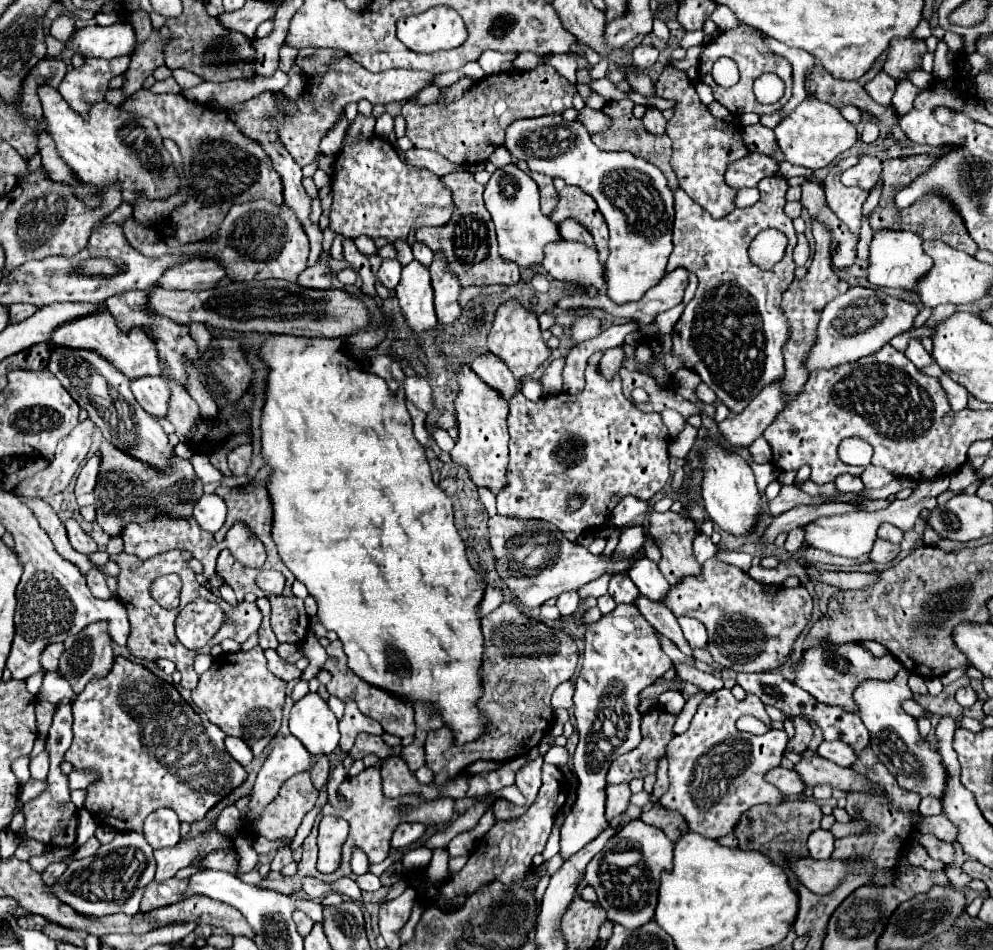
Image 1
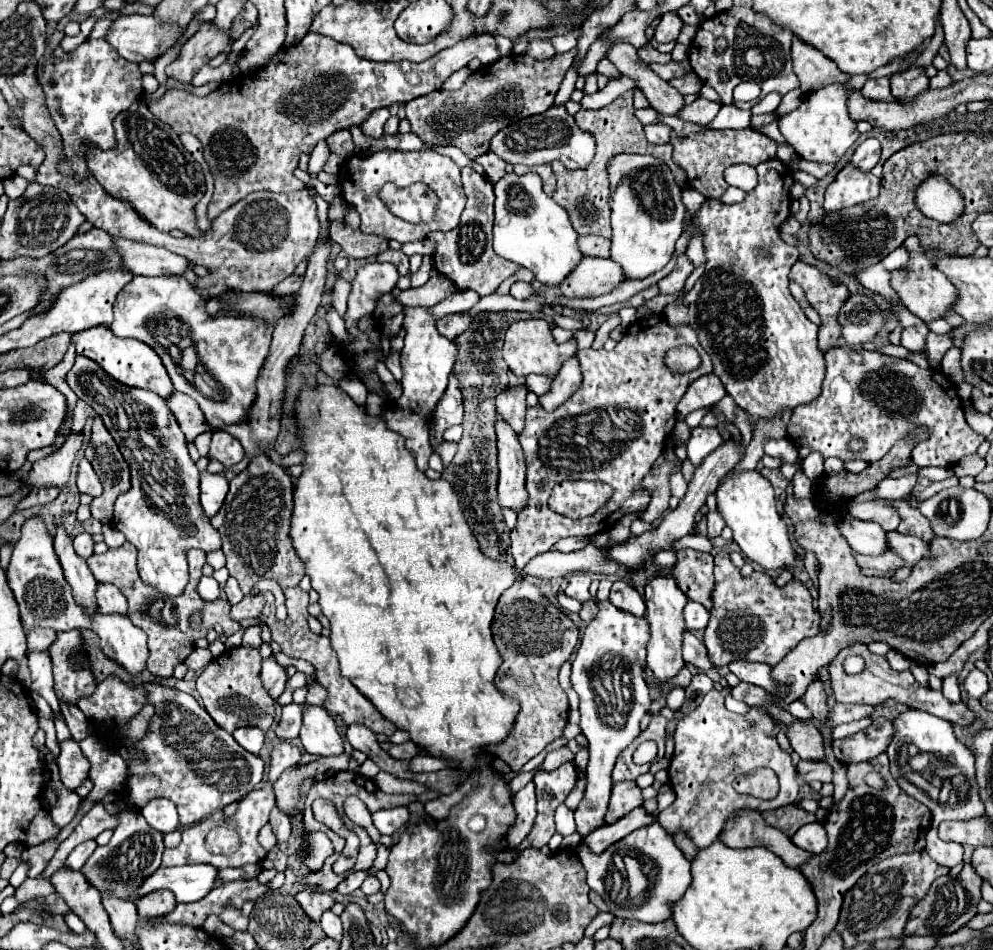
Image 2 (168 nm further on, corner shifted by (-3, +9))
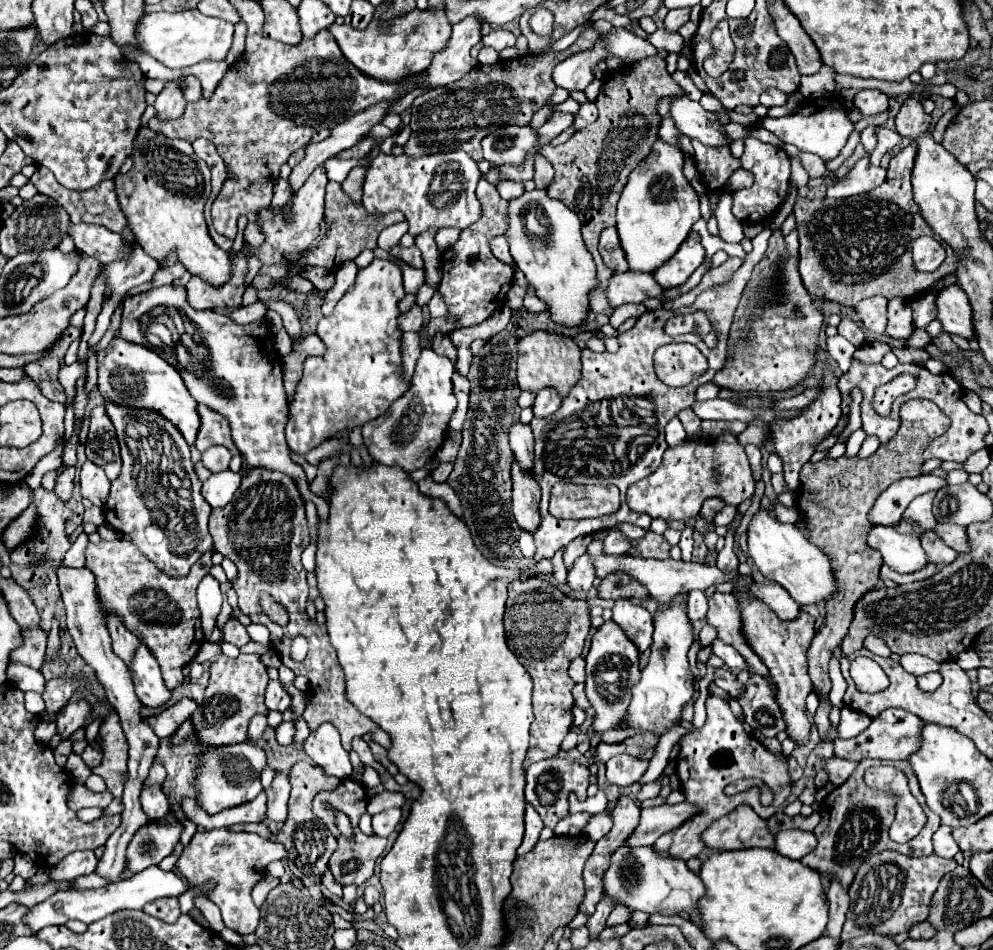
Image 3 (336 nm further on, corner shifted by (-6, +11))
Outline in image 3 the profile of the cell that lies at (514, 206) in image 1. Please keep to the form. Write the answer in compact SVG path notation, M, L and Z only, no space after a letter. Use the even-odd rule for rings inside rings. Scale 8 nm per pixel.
M542 189L526 191L522 197L510 201L508 213L510 213L508 217L510 227L506 231L506 237L510 241L510 255L516 267L526 275L528 285L534 287L536 297L546 303L550 319L564 327L582 325L590 313L590 293L598 287L598 281L596 281L596 263L582 241L580 219L564 203L550 199ZM530 209L542 209L546 213L548 217L546 239L540 239L526 231L524 215Z

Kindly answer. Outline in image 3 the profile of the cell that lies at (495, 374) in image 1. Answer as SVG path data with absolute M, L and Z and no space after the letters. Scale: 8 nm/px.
M514 421L508 437L510 437L510 447L514 451L516 461L520 461L520 465L524 465L524 469L530 473L534 467L534 437L532 437L530 425Z

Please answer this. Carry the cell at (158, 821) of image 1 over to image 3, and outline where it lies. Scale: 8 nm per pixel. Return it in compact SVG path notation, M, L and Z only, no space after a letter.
M158 785L152 787L142 787L142 795L140 795L140 803L144 813L152 819L152 821L162 821L168 815L168 799L162 793L162 789Z

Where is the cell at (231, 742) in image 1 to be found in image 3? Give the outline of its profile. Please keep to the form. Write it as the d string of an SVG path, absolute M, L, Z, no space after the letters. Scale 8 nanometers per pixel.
M258 713L258 715L254 715L254 717L252 717L252 721L250 721L248 737L250 737L250 739L258 739L258 737L262 737L264 729L266 729L266 715Z

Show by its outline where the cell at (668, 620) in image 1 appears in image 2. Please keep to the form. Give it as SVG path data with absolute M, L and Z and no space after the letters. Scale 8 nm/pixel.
M685 629L683 659L685 659L687 663L693 663L693 665L705 669L705 671L711 667L711 661L709 661L709 657L707 657L707 651L705 651L703 641L701 641L697 635L693 635L689 629Z

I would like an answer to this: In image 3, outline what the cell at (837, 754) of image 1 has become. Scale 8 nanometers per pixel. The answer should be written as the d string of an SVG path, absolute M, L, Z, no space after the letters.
M886 709L876 717L868 729L864 729L860 735L850 739L836 739L834 741L834 755L842 759L862 761L862 759L888 759L888 761L900 761L908 759L916 749L920 749L920 731L924 729L924 721L920 717L904 711L904 709Z

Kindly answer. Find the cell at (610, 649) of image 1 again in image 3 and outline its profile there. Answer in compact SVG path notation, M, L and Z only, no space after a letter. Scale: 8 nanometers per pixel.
M604 623L592 637L590 651L586 655L586 695L596 711L596 719L592 723L594 731L604 733L610 729L618 729L620 723L628 715L630 689L640 679L638 667L638 649L624 635L624 631L614 623Z

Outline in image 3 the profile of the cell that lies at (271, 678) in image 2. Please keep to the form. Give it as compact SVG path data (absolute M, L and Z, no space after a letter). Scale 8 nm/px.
M270 681L266 689L266 707L268 711L284 713L290 707L290 695L282 689L280 681Z

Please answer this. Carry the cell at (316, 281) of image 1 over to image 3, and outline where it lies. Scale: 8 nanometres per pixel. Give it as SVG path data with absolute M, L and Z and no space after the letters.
M256 301L256 303L252 303L252 305L242 305L242 307L238 307L238 309L234 309L232 313L230 313L230 319L232 321L236 321L238 325L248 325L248 323L254 323L254 321L260 321L260 319L264 319L266 317L266 305L264 303L260 303L260 301Z

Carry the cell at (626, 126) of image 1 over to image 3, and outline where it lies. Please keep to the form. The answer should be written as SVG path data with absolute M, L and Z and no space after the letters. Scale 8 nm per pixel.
M646 57L642 61L624 65L618 71L610 71L600 87L596 105L598 105L598 119L576 131L564 145L558 147L542 147L540 153L552 163L556 175L552 185L548 185L546 193L552 199L562 201L568 209L572 209L582 221L582 237L592 253L596 267L598 267L598 289L590 295L592 311L602 315L612 315L614 307L608 303L606 285L612 277L612 271L604 265L596 245L600 233L616 223L616 203L620 193L628 181L628 173L636 169L644 157L648 157L652 145L658 139L660 129L660 115L656 111L656 103L666 97L682 93L682 87L674 83L674 79L666 71L666 61L662 57Z

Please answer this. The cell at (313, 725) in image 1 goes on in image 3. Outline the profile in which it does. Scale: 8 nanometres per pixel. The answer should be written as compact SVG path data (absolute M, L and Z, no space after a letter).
M324 723L312 731L304 743L304 751L314 761L314 765L324 771L324 775L336 777L340 781L350 777L352 763L340 743L340 733L334 725Z

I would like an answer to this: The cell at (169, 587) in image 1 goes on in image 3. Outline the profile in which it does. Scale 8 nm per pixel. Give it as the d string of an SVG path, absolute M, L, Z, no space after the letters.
M106 403L106 411L116 427L120 455L122 455L120 475L116 477L116 481L112 481L110 497L104 505L106 523L124 535L130 535L132 543L150 561L154 561L166 575L172 575L172 577L174 577L174 573L186 575L190 571L190 567L200 559L200 555L212 547L212 537L208 533L210 505L200 495L202 481L194 473L192 461L190 461L190 447L184 441L184 437L180 435L180 431L170 421L156 415L154 411L146 411L146 409L132 411L126 407L112 405L112 403Z

